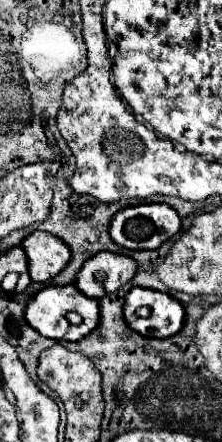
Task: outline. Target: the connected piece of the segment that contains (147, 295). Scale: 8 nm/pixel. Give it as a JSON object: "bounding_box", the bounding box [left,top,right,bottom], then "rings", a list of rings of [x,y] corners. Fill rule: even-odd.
{"bounding_box":[123,287,185,339],"rings":[[[133,287],[123,303],[123,319],[127,319],[127,325],[135,333],[143,337],[163,339],[175,335],[183,327],[185,309],[167,293]],[[139,307],[147,307],[151,311],[149,317],[139,317]]]}

